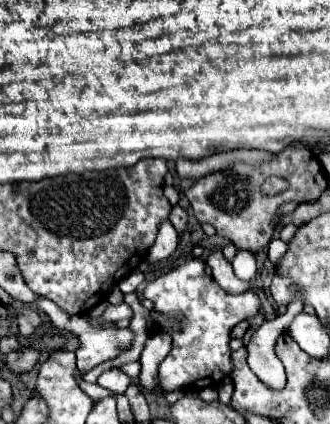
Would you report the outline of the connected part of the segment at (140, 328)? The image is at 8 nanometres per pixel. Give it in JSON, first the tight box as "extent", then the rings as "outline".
{"extent":[115,292,151,366],"outline":[[[133,292],[133,294],[127,294],[125,296],[125,302],[133,308],[133,320],[131,320],[131,330],[135,332],[135,344],[133,344],[133,348],[129,350],[129,352],[125,352],[123,356],[119,356],[119,358],[115,358],[115,362],[117,362],[117,366],[119,364],[125,364],[125,362],[133,362],[133,360],[139,360],[139,354],[141,354],[141,350],[143,350],[143,346],[145,346],[145,340],[147,340],[147,336],[149,336],[149,330],[151,330],[151,316],[149,316],[149,310],[145,310],[141,304],[139,304],[139,298],[137,298],[137,294]]]}

